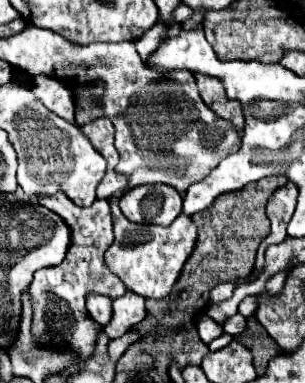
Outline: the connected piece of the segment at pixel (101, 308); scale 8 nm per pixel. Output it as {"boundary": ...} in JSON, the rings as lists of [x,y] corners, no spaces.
{"boundary":[[[91,293],[91,295],[87,295],[87,305],[85,307],[89,311],[89,317],[95,323],[107,325],[111,321],[111,299],[109,297],[99,295],[99,293]]]}

